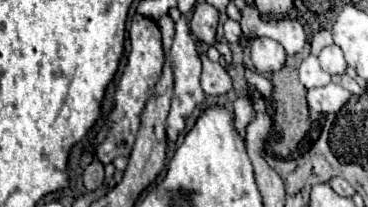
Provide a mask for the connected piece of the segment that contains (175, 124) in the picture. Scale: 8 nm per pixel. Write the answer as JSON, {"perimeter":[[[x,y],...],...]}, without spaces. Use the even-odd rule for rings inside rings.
{"perimeter":[[[184,17],[176,23],[176,35],[174,35],[170,55],[172,55],[172,63],[174,63],[174,99],[172,99],[170,115],[166,117],[166,139],[168,139],[168,143],[176,143],[176,137],[184,129],[184,123],[186,123],[188,115],[194,111],[196,103],[204,101],[204,93],[202,93],[202,87],[200,87],[202,63],[200,63],[198,49],[192,41],[192,35],[188,31],[188,25],[186,25]]]}

